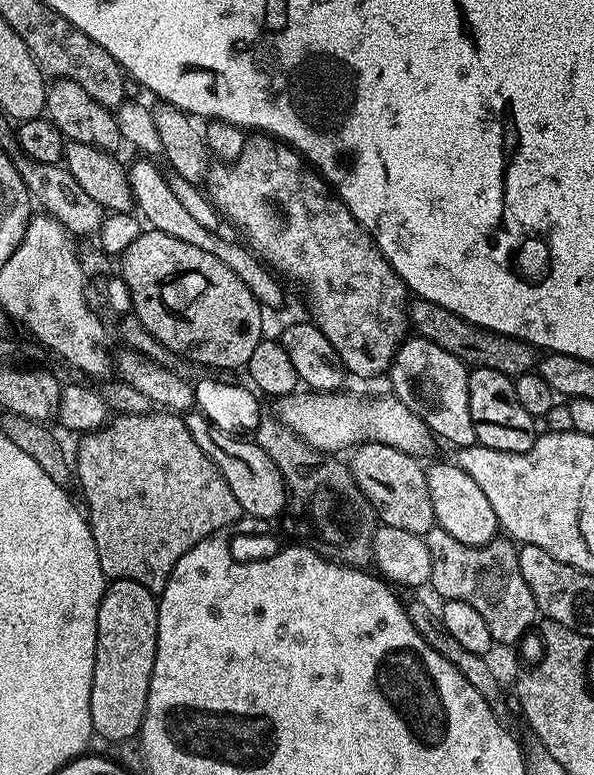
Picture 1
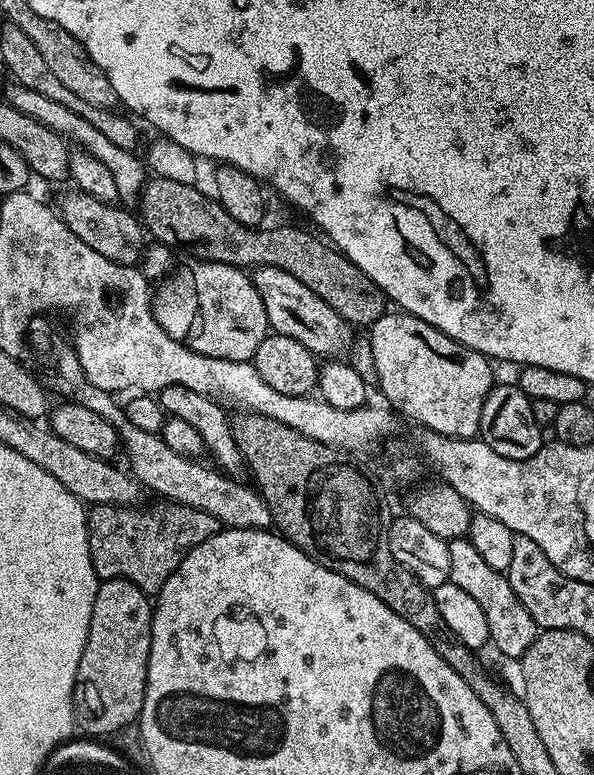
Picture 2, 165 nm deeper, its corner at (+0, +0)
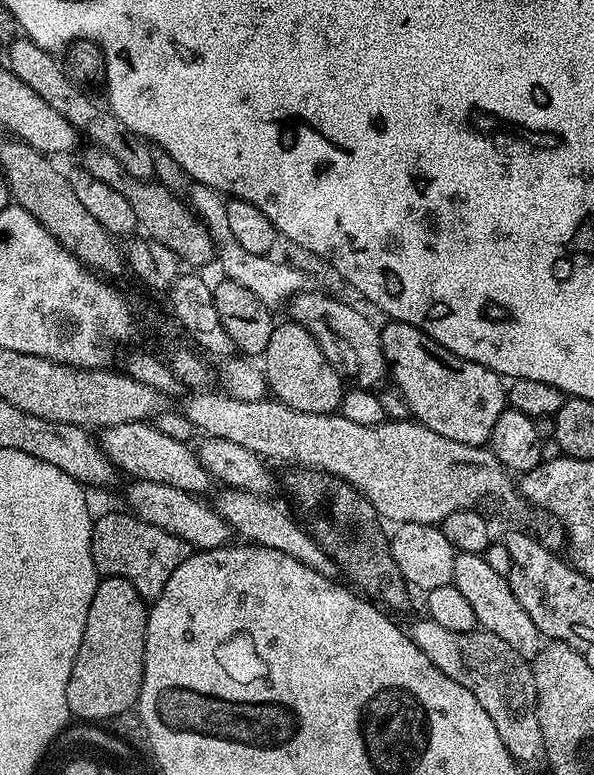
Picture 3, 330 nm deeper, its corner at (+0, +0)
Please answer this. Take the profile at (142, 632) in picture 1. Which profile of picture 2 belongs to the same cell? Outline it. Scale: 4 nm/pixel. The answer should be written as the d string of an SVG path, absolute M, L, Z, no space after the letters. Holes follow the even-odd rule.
M105 579L94 598L94 614L90 614L90 634L86 638L86 650L82 650L82 662L78 666L80 692L74 716L81 733L92 738L106 738L111 732L120 732L127 724L135 725L140 719L144 705L144 691L148 681L148 663L150 662L150 642L152 641L153 601L149 593L144 592L129 580Z

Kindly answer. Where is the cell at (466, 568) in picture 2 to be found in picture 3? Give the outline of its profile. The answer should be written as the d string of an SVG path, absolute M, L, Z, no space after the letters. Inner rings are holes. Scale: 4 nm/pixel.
M457 551L454 558L454 578L452 583L462 590L462 594L470 601L474 609L474 618L483 631L494 634L506 642L516 655L529 662L535 660L542 647L542 637L538 626L534 626L530 614L522 610L522 602L514 598L514 590L510 590L507 576L498 574L491 567L484 554L464 553Z

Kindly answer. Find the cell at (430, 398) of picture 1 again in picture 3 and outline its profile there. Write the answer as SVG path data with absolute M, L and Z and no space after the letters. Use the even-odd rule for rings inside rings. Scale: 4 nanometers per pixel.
M388 320L379 329L379 333L380 345L384 348L384 359L388 361L391 379L396 379L409 410L413 412L409 413L419 423L434 430L434 434L442 434L442 438L454 438L454 442L462 442L475 448L487 445L491 441L494 426L506 407L506 384L500 375L478 362L446 350L421 328L415 328L401 320Z

